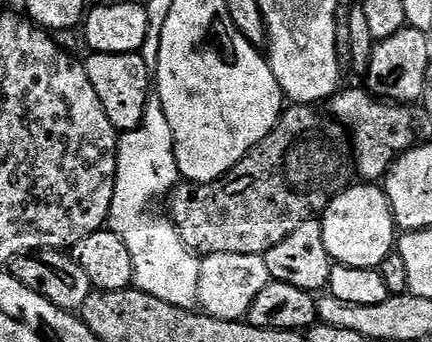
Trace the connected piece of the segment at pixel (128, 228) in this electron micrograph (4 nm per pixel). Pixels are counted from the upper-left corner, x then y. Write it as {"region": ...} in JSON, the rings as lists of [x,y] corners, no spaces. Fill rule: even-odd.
{"region":[[[153,97],[149,100],[141,126],[124,132],[117,140],[117,176],[107,227],[123,237],[127,250],[131,252],[131,261],[135,265],[133,287],[136,290],[160,295],[163,301],[191,311],[201,301],[201,259],[183,241],[168,214],[156,215],[149,211],[160,195],[168,196],[178,183],[171,125],[167,125],[167,113],[163,113],[161,100]]]}

